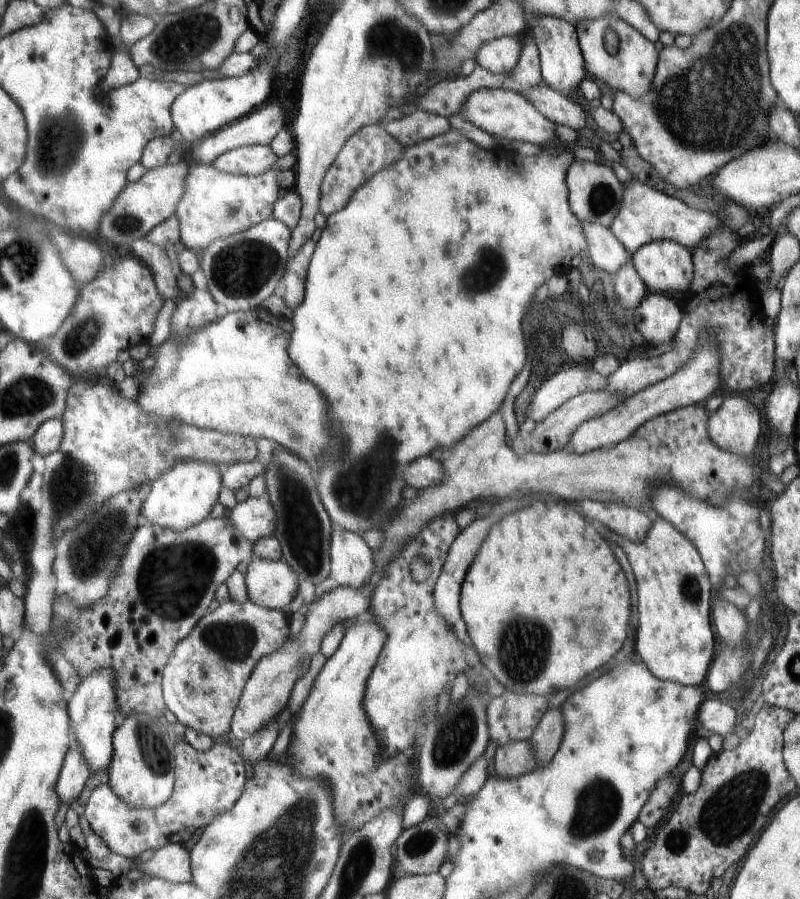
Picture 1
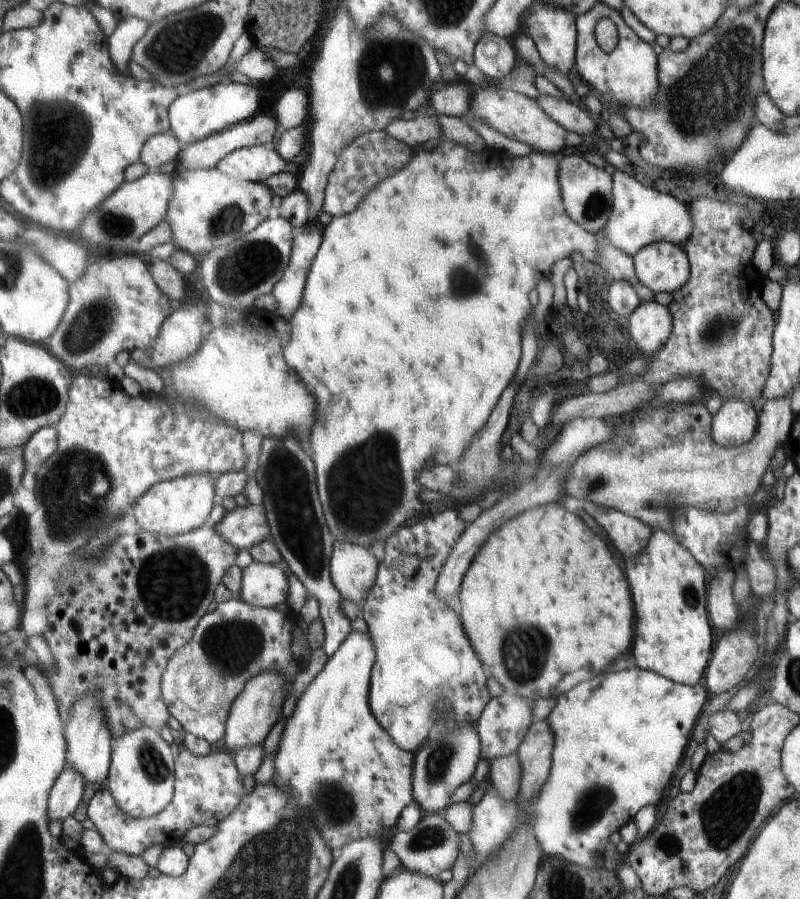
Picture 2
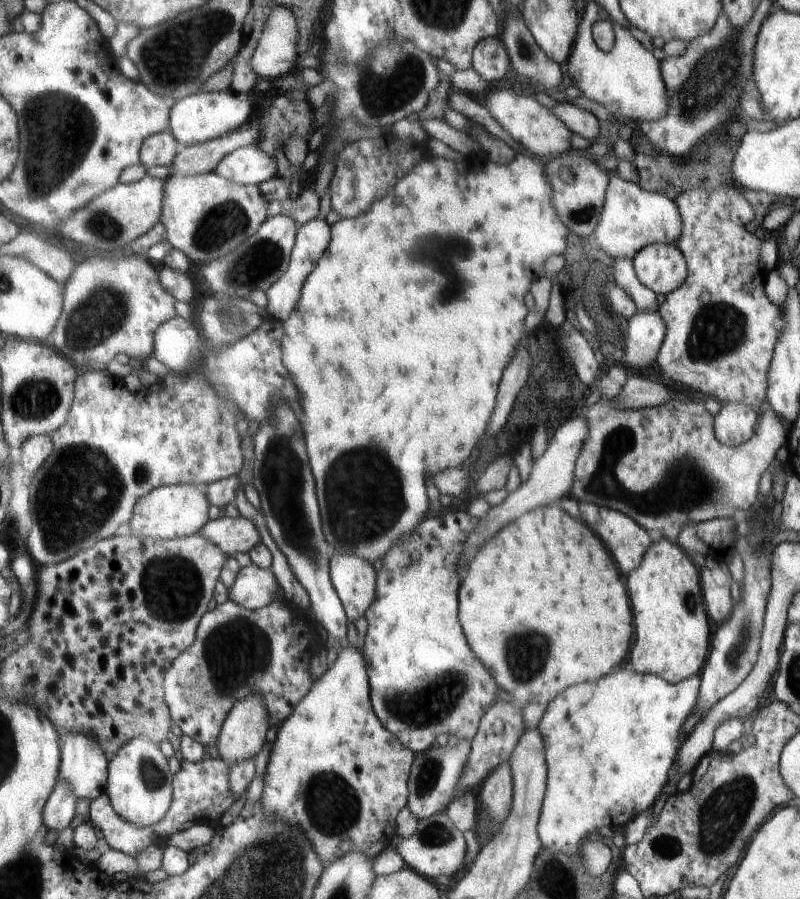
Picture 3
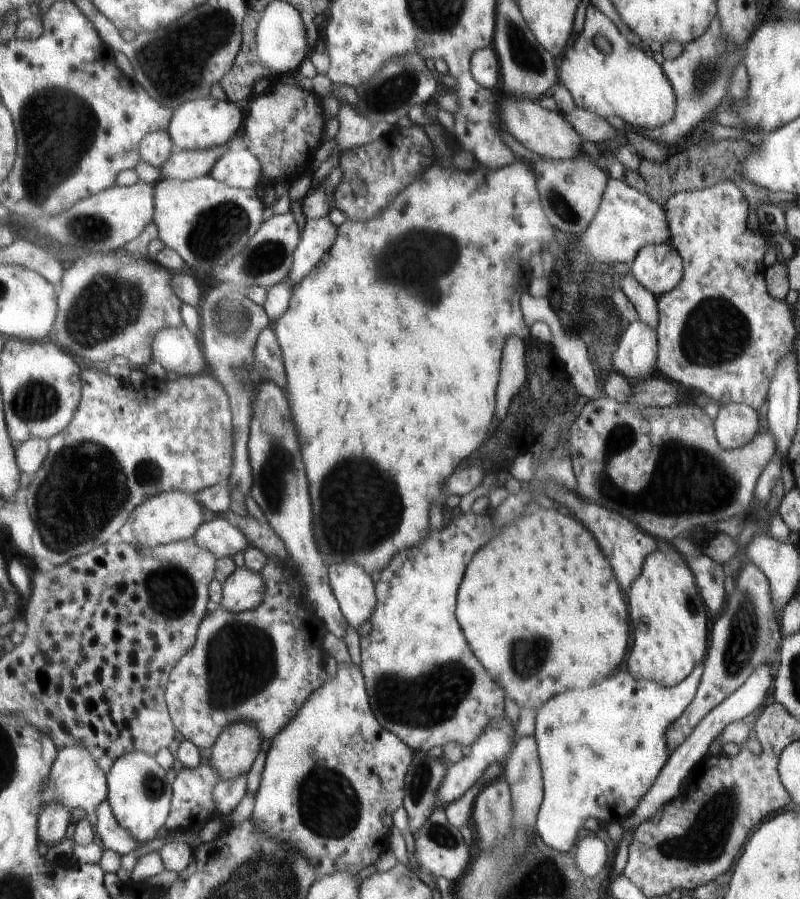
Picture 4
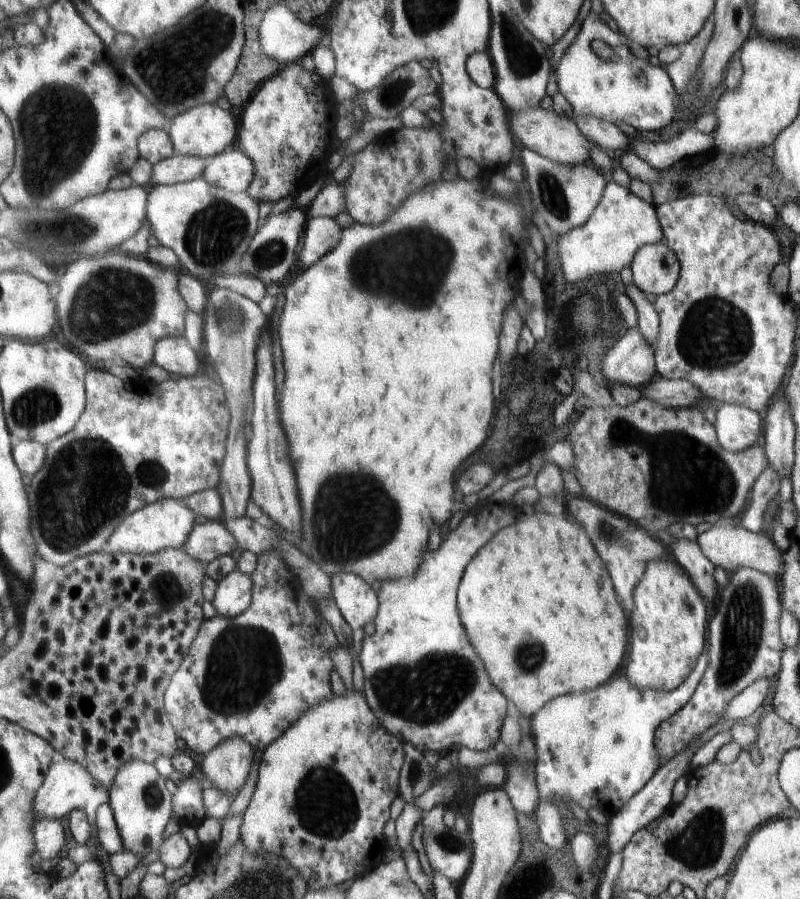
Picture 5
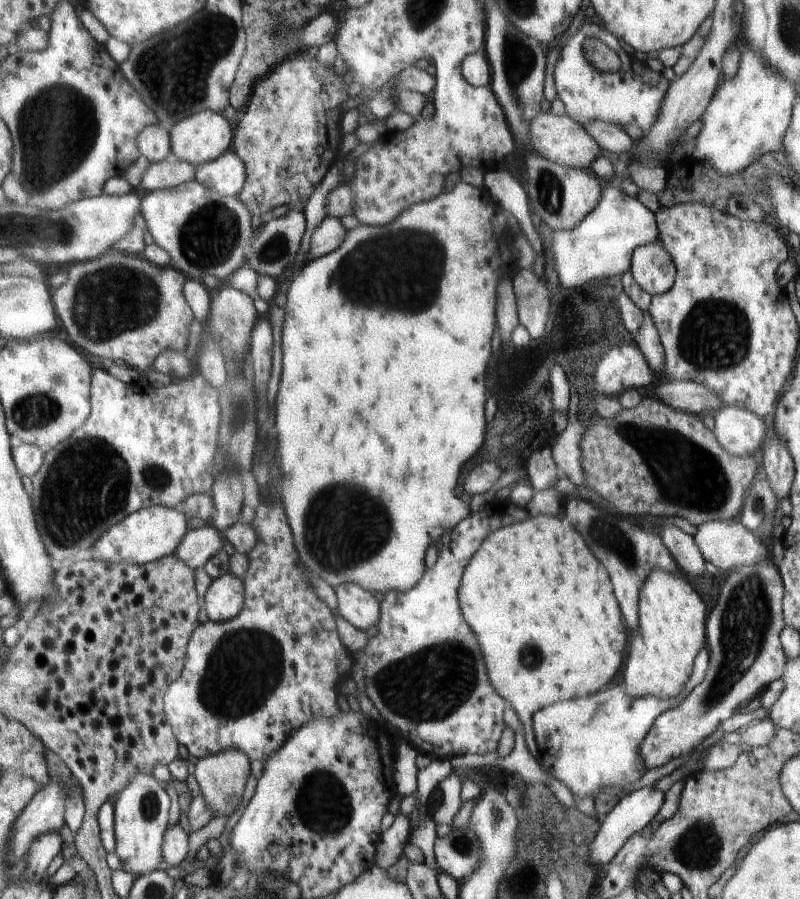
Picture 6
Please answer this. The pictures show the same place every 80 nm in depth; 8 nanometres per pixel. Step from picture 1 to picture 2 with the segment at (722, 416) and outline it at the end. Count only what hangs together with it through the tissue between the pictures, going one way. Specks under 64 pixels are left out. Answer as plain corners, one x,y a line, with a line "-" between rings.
728,398
725,399
721,408
710,416
710,432
714,442
725,447
739,447
751,442
755,436
756,428
759,428
758,414
754,408
748,408
746,401

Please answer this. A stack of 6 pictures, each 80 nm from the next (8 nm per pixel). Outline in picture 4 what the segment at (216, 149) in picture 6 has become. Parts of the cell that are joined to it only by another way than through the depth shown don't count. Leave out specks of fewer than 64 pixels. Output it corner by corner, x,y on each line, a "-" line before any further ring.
210,95
180,104
174,110
170,128
167,130
174,147
185,150
208,150
229,143
236,137
242,124
242,112
236,108
238,105
232,100
216,100

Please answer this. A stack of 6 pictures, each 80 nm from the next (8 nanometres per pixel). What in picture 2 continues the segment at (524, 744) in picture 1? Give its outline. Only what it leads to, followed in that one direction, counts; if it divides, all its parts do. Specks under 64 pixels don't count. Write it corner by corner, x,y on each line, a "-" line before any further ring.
517,752
493,760
489,764
490,784
506,801
517,798
520,786
521,766

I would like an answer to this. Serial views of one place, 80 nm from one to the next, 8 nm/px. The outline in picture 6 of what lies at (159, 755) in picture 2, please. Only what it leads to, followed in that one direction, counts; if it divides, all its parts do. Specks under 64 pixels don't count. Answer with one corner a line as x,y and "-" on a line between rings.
137,771
127,786
116,794
115,801
116,854
122,860
124,871
136,877
152,873
163,861
162,836
168,826
170,798
162,784
152,774

